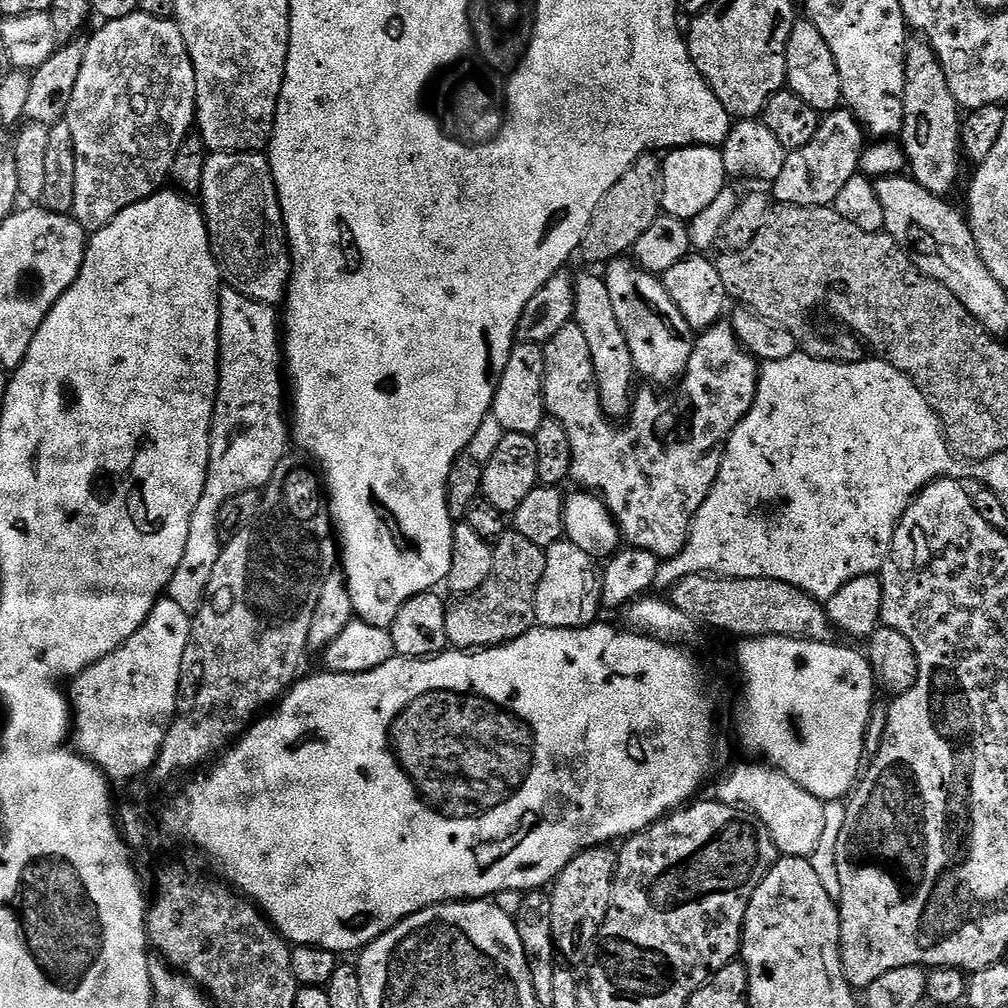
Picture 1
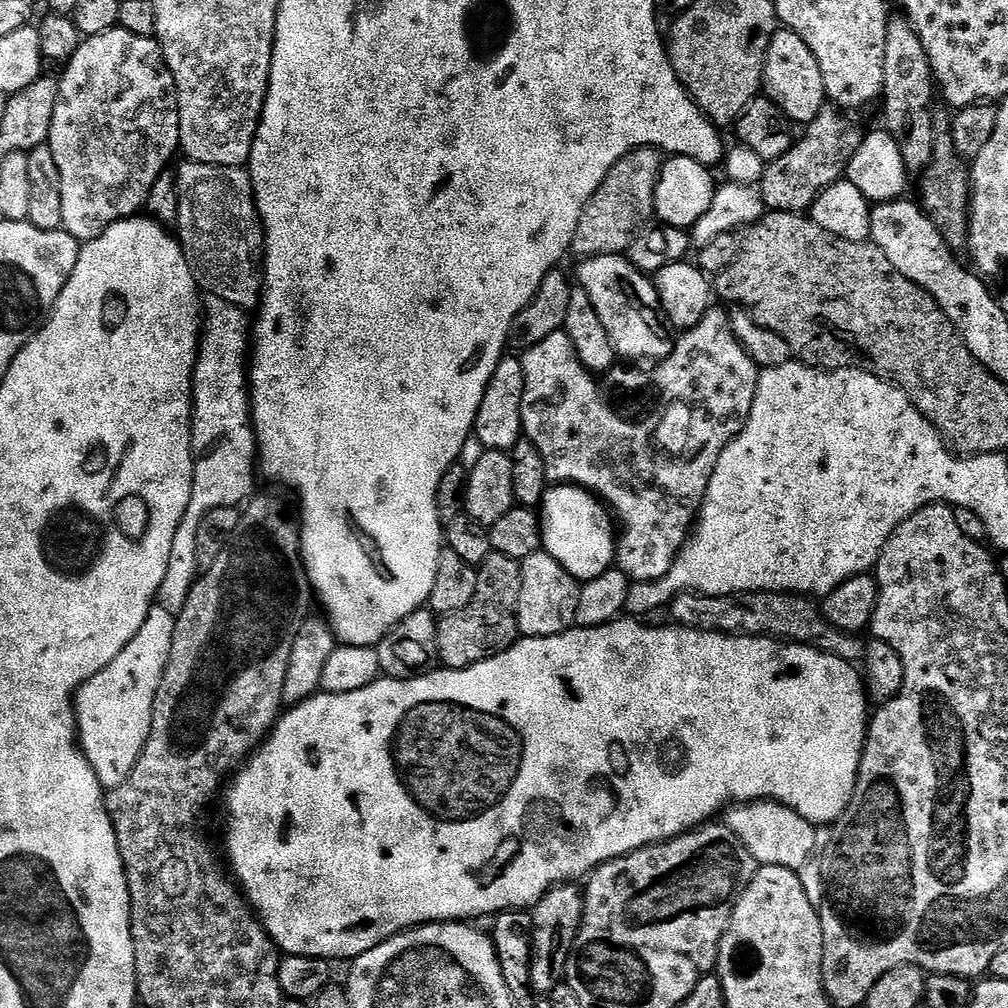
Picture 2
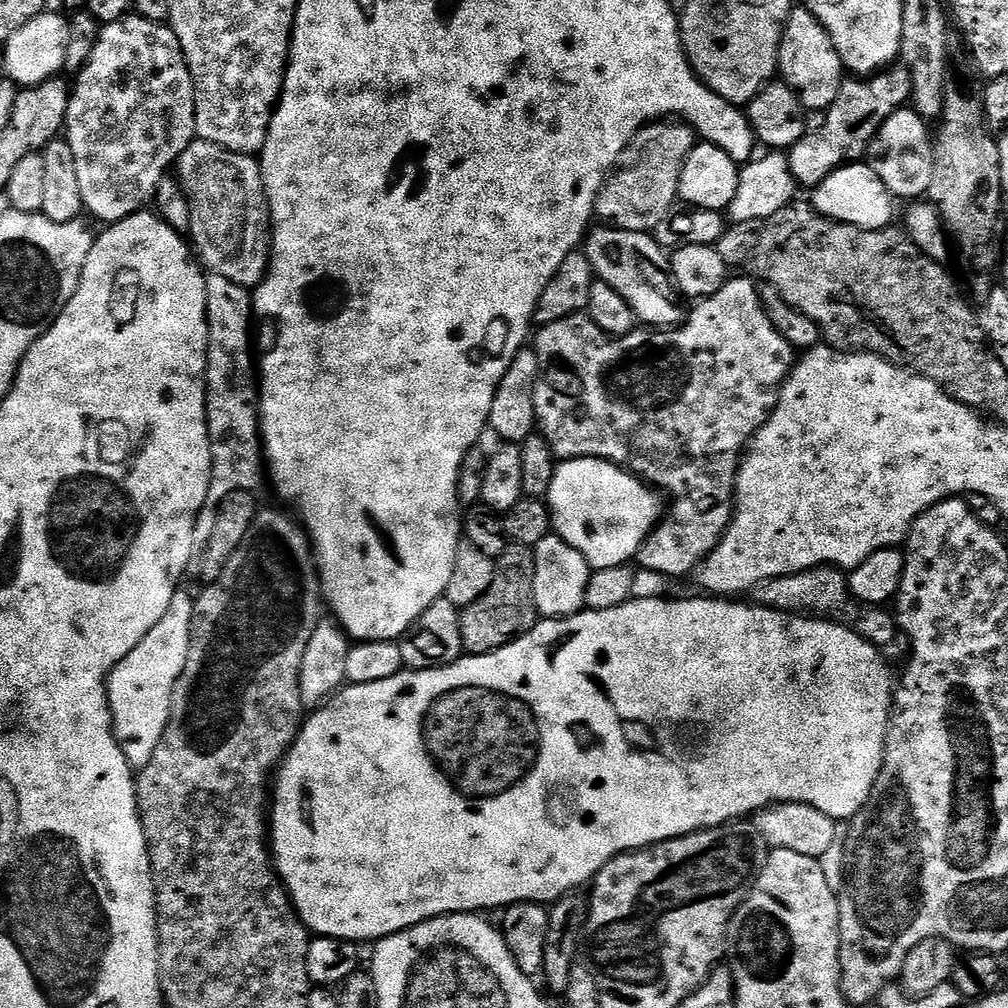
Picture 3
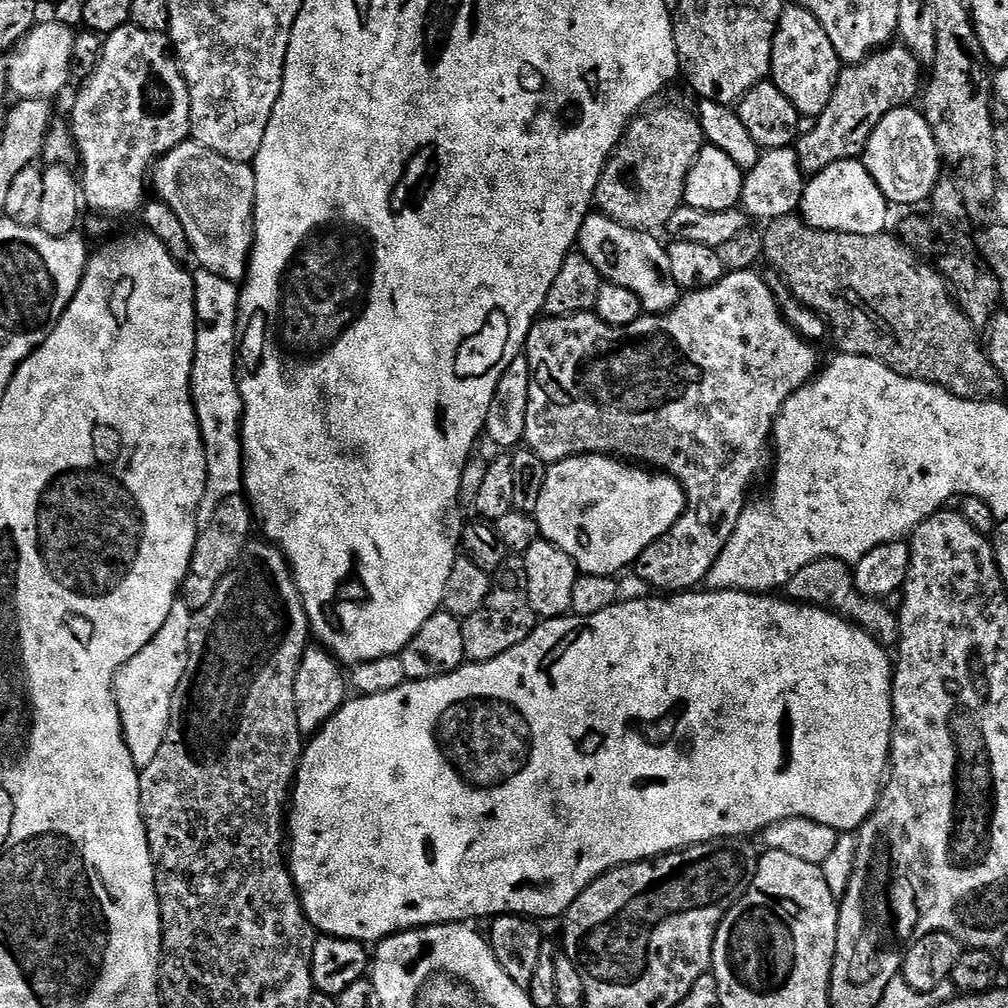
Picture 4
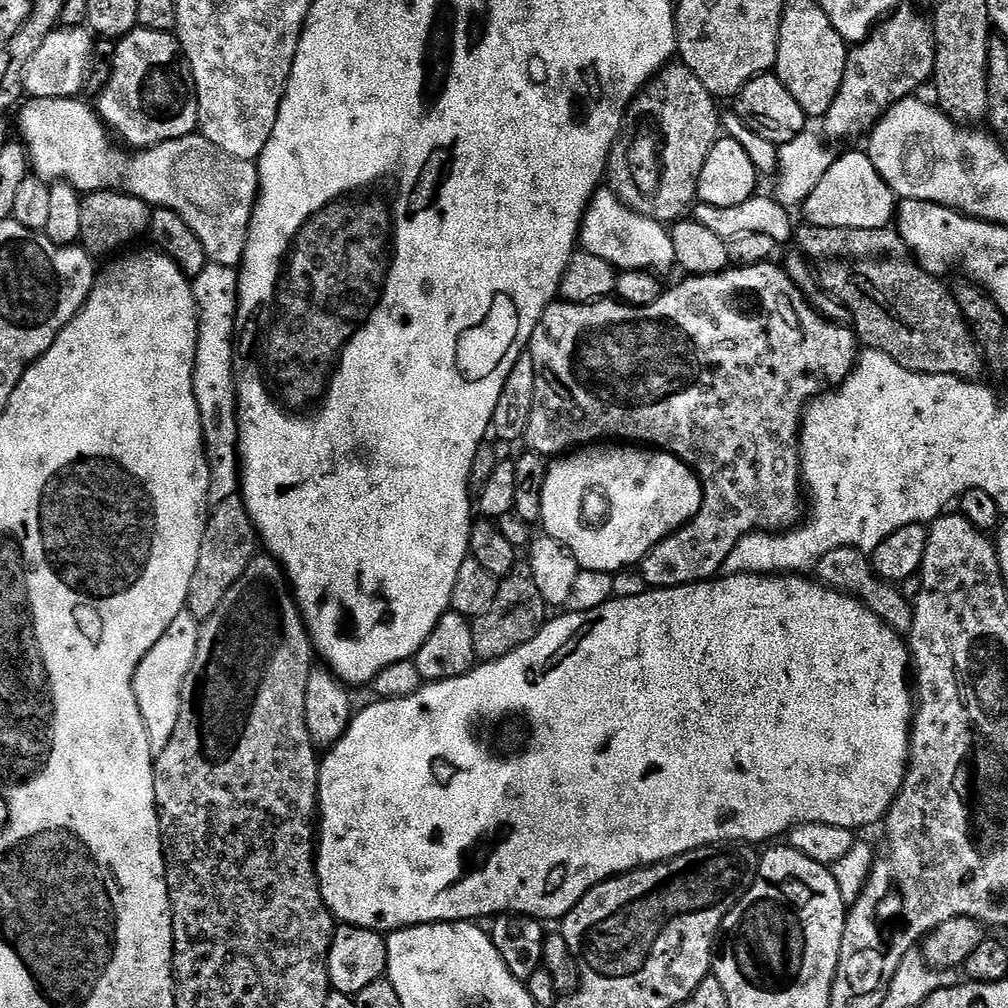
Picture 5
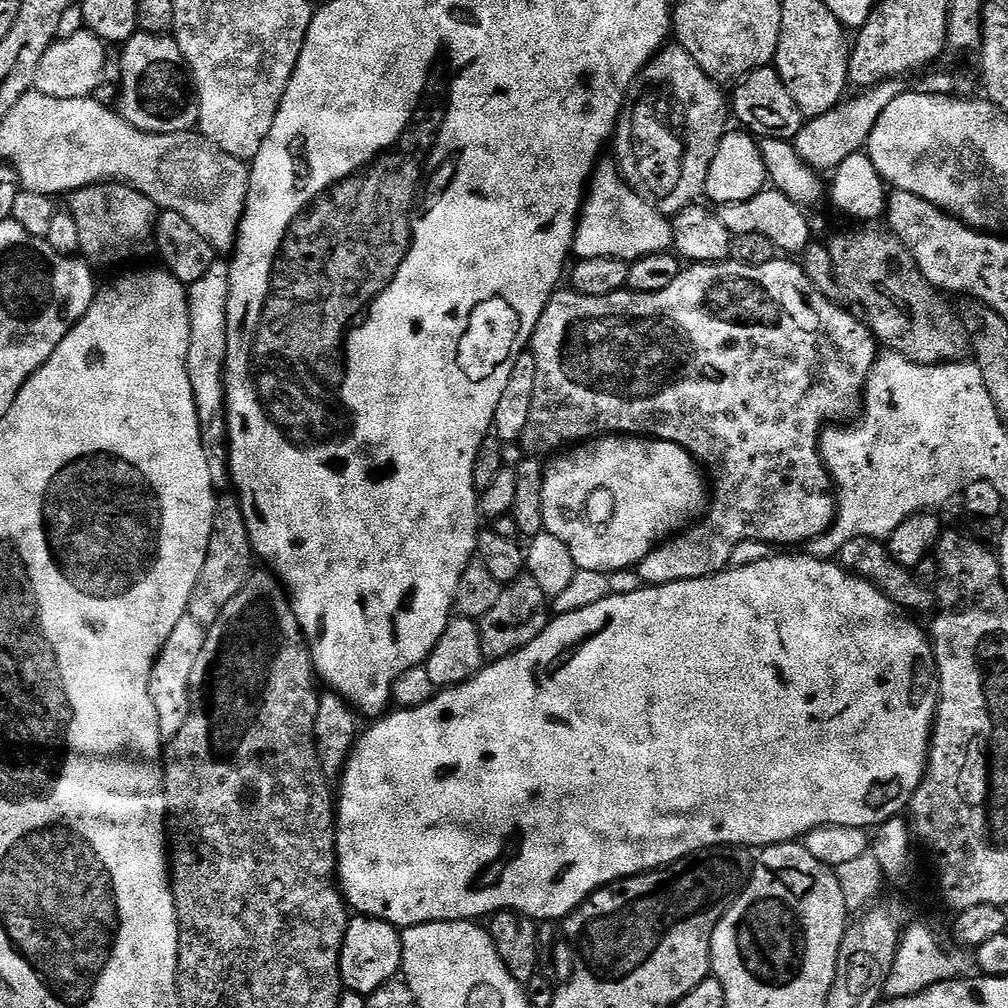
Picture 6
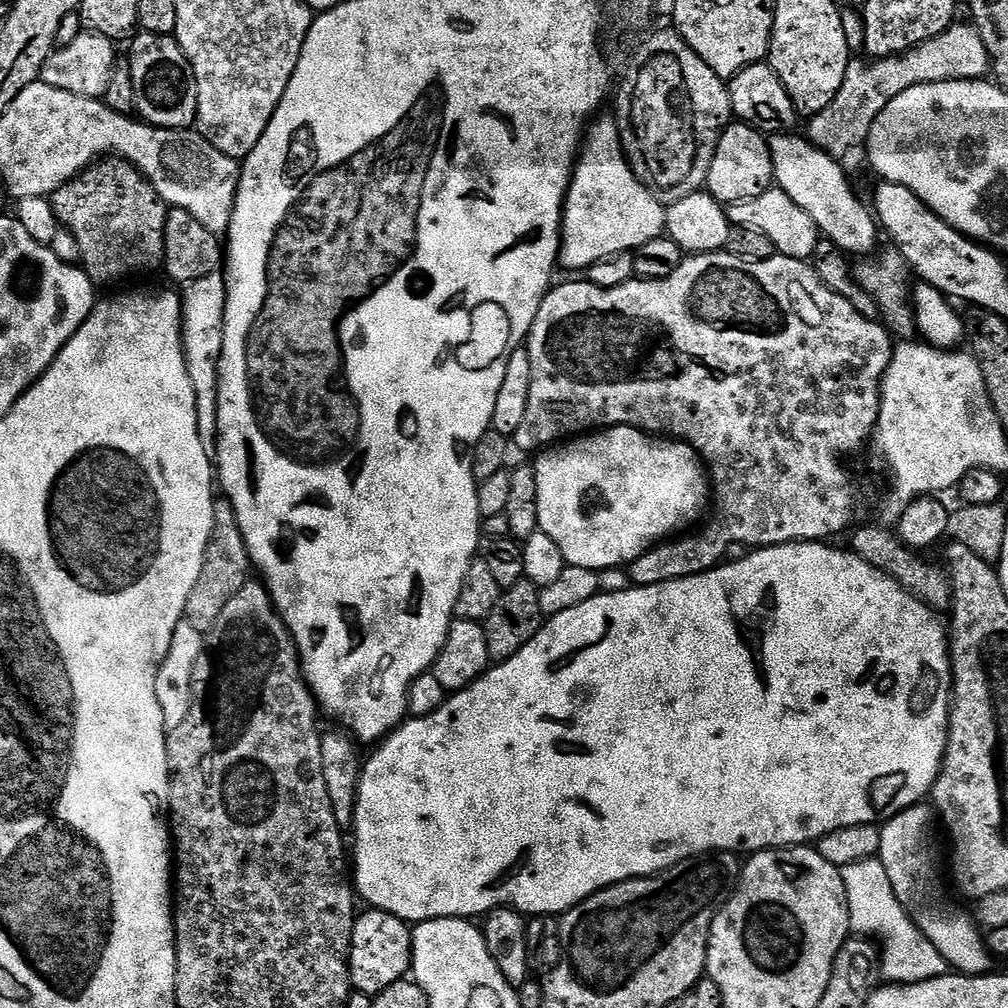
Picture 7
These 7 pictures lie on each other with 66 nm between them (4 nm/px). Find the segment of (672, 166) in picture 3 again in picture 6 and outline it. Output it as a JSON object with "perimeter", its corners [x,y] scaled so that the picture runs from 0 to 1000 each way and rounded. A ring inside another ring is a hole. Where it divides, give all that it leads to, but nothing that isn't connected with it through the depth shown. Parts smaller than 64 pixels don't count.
{"perimeter":[[[667,42],[656,48],[655,53],[657,58],[648,56],[649,65],[645,65],[643,75],[653,77],[653,79],[663,79],[667,83],[667,87],[671,89],[673,97],[677,97],[681,101],[681,105],[685,101],[685,143],[683,143],[683,155],[681,155],[681,163],[679,163],[681,173],[675,181],[675,187],[671,183],[667,183],[667,187],[661,192],[651,192],[649,188],[643,190],[643,188],[637,188],[637,187],[633,188],[633,185],[629,185],[629,179],[625,180],[623,184],[642,202],[647,202],[659,214],[667,216],[678,206],[683,205],[684,202],[691,201],[699,193],[698,186],[700,185],[700,177],[704,173],[704,161],[708,161],[712,141],[724,127],[724,103],[720,95],[714,92],[717,91],[715,84],[709,83],[700,74],[696,65],[692,65],[692,62],[688,62],[688,58],[685,58],[681,49]]]}

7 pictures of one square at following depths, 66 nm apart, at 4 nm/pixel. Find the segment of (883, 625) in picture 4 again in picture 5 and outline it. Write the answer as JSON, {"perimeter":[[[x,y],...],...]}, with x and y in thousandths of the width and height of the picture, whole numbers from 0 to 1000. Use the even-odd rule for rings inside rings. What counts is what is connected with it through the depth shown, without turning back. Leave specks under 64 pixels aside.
{"perimeter":[[[832,544],[823,546],[823,550],[815,550],[815,554],[808,561],[808,571],[820,583],[828,583],[830,587],[840,587],[859,600],[864,607],[871,609],[888,627],[899,629],[905,623],[906,600],[892,587],[888,578],[876,575],[865,564],[862,549],[852,544]]]}

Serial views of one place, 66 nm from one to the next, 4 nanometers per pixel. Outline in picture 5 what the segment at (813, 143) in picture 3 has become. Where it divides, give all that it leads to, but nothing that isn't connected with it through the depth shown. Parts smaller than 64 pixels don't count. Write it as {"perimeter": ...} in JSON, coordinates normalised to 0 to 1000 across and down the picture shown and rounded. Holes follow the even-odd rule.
{"perimeter":[[[894,6],[888,12],[877,17],[861,39],[848,45],[839,58],[839,73],[835,73],[835,85],[831,85],[831,93],[823,105],[823,109],[815,117],[816,134],[821,135],[853,135],[864,132],[871,120],[877,116],[885,104],[892,99],[908,96],[917,82],[926,78],[929,70],[929,42],[924,23],[916,20],[905,8]]]}

